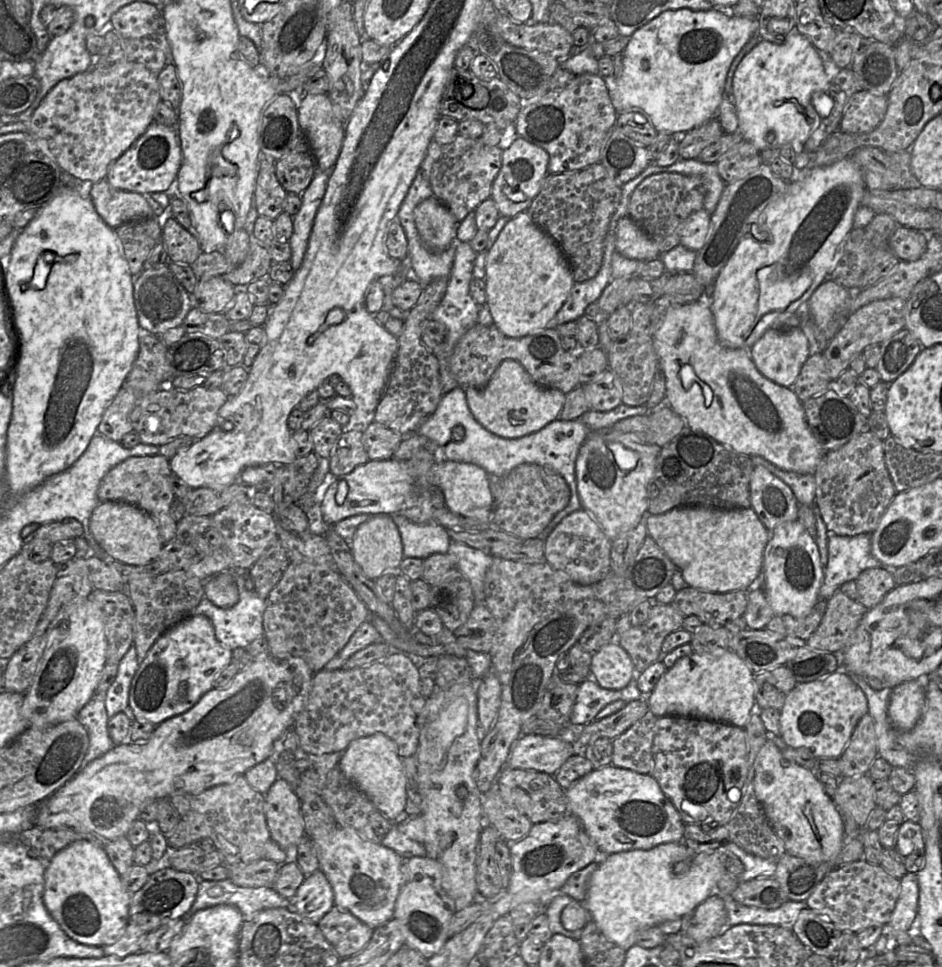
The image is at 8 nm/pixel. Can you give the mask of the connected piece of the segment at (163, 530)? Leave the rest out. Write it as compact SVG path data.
M132 456L110 469L100 482L97 496L100 502L123 501L149 513L157 522L162 541L176 538L177 522L171 516L174 492L171 484L172 471L165 456Z

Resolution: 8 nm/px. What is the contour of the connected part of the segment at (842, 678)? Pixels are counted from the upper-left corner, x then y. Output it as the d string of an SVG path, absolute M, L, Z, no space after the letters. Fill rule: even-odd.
M841 667L826 677L796 684L780 711L780 736L788 746L808 749L816 758L839 759L859 720L868 712L865 693Z

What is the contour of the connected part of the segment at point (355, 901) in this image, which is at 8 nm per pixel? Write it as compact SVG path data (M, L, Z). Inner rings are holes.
M350 827L319 828L310 838L316 843L320 869L333 888L335 906L350 911L374 930L394 917L396 900L405 883L404 858L401 855L380 843L365 839Z

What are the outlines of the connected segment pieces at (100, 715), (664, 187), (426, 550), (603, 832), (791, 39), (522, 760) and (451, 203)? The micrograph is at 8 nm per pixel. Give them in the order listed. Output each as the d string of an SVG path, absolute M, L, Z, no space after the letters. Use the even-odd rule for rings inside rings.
M95 694L78 712L77 718L86 728L89 737L88 751L82 761L84 768L115 747L108 734L109 717L105 707L105 697Z
M657 173L645 178L633 191L628 204L630 218L656 243L660 256L680 244L679 226L692 213L704 208L705 187L696 175Z
M392 514L397 525L406 558L426 559L435 553L448 553L451 544L446 527L435 523L418 524L400 514Z
M610 764L593 769L577 780L565 790L565 796L569 813L581 822L600 853L609 855L648 850L663 843L684 840L686 823L650 774L640 774Z
M794 31L782 44L760 39L743 57L733 76L738 132L760 151L791 144L799 154L821 122L813 105L813 96L828 92L830 83L831 76L820 52L801 33Z
M521 735L511 748L506 766L553 776L572 755L572 744L559 737Z
M458 134L453 142L443 145L442 153L431 171L431 186L434 196L459 223L491 197L494 180L502 167L502 154L502 149L485 145L481 137L472 139Z

